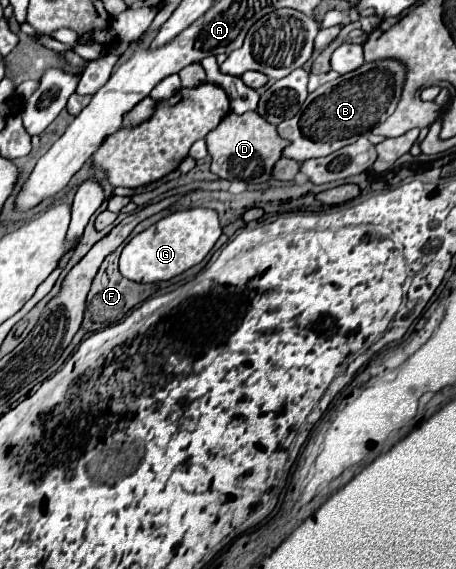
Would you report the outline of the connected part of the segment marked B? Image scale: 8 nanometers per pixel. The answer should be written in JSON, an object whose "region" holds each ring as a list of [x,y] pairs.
{"region":[[[381,59],[375,63],[363,63],[363,67],[309,93],[307,103],[303,103],[303,111],[291,121],[287,119],[277,125],[277,133],[289,141],[283,155],[301,163],[311,157],[325,157],[345,145],[355,143],[377,123],[383,123],[389,115],[393,115],[403,93],[405,73],[407,69],[397,59]]]}

